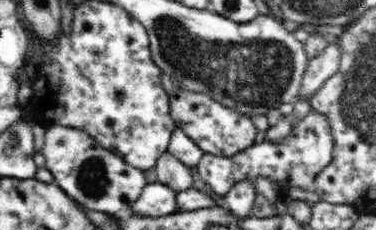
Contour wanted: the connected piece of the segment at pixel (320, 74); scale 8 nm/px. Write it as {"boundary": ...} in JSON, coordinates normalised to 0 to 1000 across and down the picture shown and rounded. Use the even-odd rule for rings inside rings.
{"boundary":[[[878,174],[848,243],[822,261],[816,304],[806,322],[806,348],[801,348],[790,439],[819,435],[824,443],[824,417],[899,309],[907,230],[904,196]]]}

